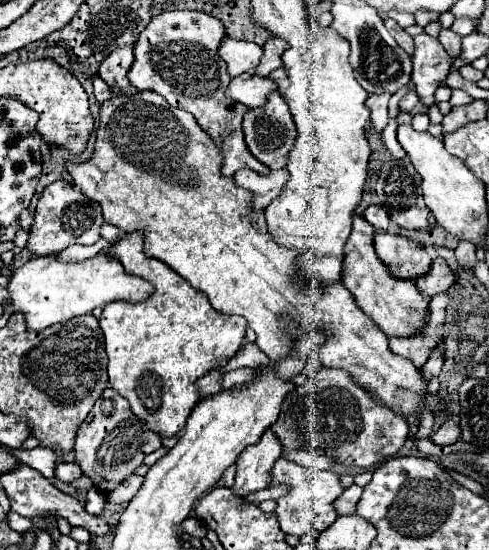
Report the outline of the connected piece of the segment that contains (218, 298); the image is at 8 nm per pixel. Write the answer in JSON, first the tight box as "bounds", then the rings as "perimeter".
{"bounds":[65,88,427,434],"perimeter":[[[113,88],[109,90],[111,98],[105,100],[99,110],[99,130],[93,156],[79,164],[69,160],[65,162],[67,172],[73,176],[73,186],[87,198],[99,202],[105,222],[115,224],[123,232],[133,232],[137,228],[145,230],[145,254],[165,262],[187,282],[191,282],[195,290],[201,290],[217,308],[217,312],[241,314],[249,328],[253,328],[257,334],[255,344],[271,360],[285,358],[293,346],[289,342],[291,338],[281,330],[279,316],[289,314],[307,330],[325,330],[327,340],[315,358],[323,366],[347,370],[359,386],[373,392],[383,400],[383,404],[401,414],[409,422],[411,434],[415,434],[419,424],[417,406],[427,396],[427,384],[411,360],[389,350],[387,336],[373,320],[365,316],[353,294],[341,284],[305,288],[299,280],[295,280],[293,262],[297,252],[281,248],[273,242],[273,238],[267,234],[263,212],[245,212],[245,200],[241,197],[253,196],[235,186],[233,177],[221,176],[221,152],[189,112],[169,106],[167,100],[155,92],[119,94]]]}

